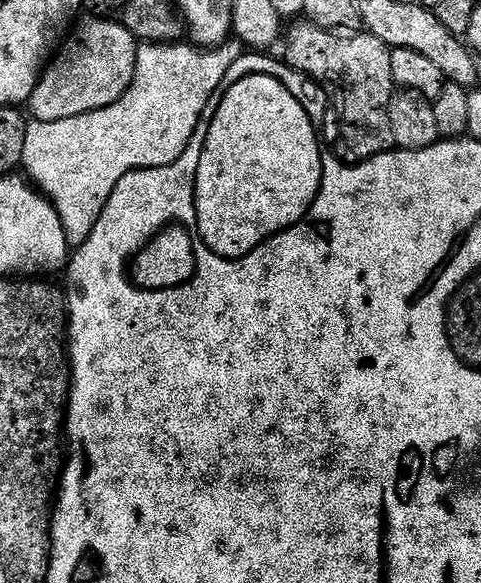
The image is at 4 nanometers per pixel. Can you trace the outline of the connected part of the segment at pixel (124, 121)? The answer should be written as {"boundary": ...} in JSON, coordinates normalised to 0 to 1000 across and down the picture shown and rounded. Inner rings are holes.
{"boundary":[[[486,67],[472,69],[468,77],[455,77],[449,84],[405,81],[395,74],[295,74],[287,81],[274,142],[266,156],[241,170],[241,177],[150,204],[64,206],[56,213],[46,268],[52,302],[77,319],[87,336],[102,341],[125,369],[137,412],[148,422],[173,420],[183,403],[191,403],[191,389],[200,389],[200,376],[208,376],[216,348],[225,348],[241,314],[249,314],[260,297],[272,297],[277,290],[341,286],[383,266],[424,197],[424,184],[432,184],[432,170],[441,170],[449,149],[476,134],[482,108],[503,96],[507,84]]]}

